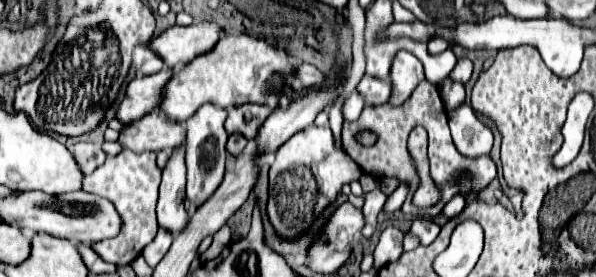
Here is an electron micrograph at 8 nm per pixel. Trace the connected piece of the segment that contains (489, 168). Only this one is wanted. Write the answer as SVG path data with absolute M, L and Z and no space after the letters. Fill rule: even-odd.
M422 81L414 89L412 97L408 97L408 101L404 101L404 105L390 105L390 103L386 103L386 105L366 105L362 115L356 121L352 121L352 123L344 121L344 125L342 125L342 147L366 173L376 175L376 177L396 175L402 181L408 179L412 183L412 189L416 191L418 183L420 183L420 177L416 175L416 167L414 167L412 155L408 151L408 135L416 125L422 125L428 131L430 173L432 173L432 179L436 181L436 185L442 191L440 203L430 207L430 209L424 209L426 217L436 217L438 213L442 213L444 205L454 195L458 195L458 193L460 195L480 193L496 179L496 165L490 159L490 155L478 157L478 159L468 159L468 157L464 157L456 151L456 147L452 143L452 137L450 137L446 109L444 109L444 103L440 99L438 87L428 83L428 81ZM362 129L372 129L372 131L378 133L378 143L374 147L362 147L362 145L356 143L354 135Z

